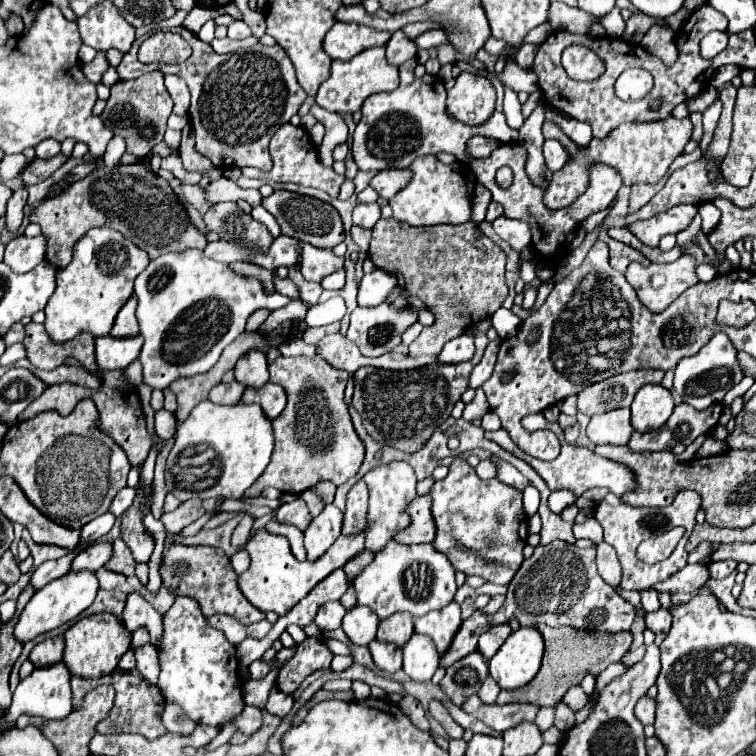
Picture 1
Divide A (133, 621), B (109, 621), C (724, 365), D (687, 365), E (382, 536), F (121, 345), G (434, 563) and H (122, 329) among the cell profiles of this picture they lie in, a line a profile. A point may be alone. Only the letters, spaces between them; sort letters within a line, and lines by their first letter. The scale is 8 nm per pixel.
A
B
C D
E
F
G
H

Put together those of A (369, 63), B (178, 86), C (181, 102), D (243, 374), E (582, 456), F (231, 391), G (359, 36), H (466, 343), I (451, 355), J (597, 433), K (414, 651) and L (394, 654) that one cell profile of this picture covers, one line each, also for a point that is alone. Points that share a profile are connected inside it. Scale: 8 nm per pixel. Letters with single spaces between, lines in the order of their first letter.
A
B C
D
E
F
G
H I
J
K
L

